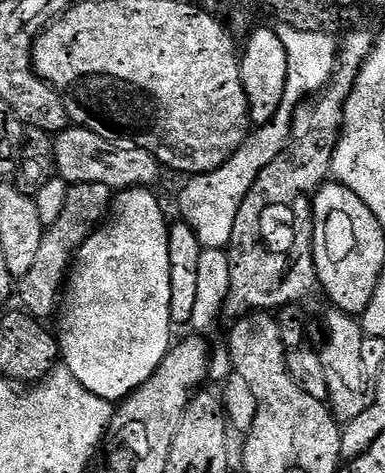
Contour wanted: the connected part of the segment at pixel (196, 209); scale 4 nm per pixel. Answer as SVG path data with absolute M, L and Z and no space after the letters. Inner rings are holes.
M279 24L277 34L287 51L287 82L283 100L277 114L263 126L256 127L245 137L245 142L222 164L211 173L190 177L187 186L179 198L180 217L196 232L202 249L220 250L229 245L231 232L234 231L235 217L242 206L251 185L259 173L285 150L290 140L293 118L302 102L309 94L316 95L325 89L336 70L339 44L330 33L309 33L295 29L291 25Z

